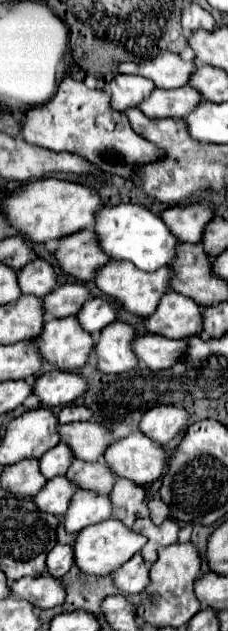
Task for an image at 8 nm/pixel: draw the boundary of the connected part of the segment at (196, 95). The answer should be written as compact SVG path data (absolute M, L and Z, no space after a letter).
M185 84L175 90L163 90L157 88L153 94L139 104L139 110L151 118L185 118L197 104L205 100L197 88Z

